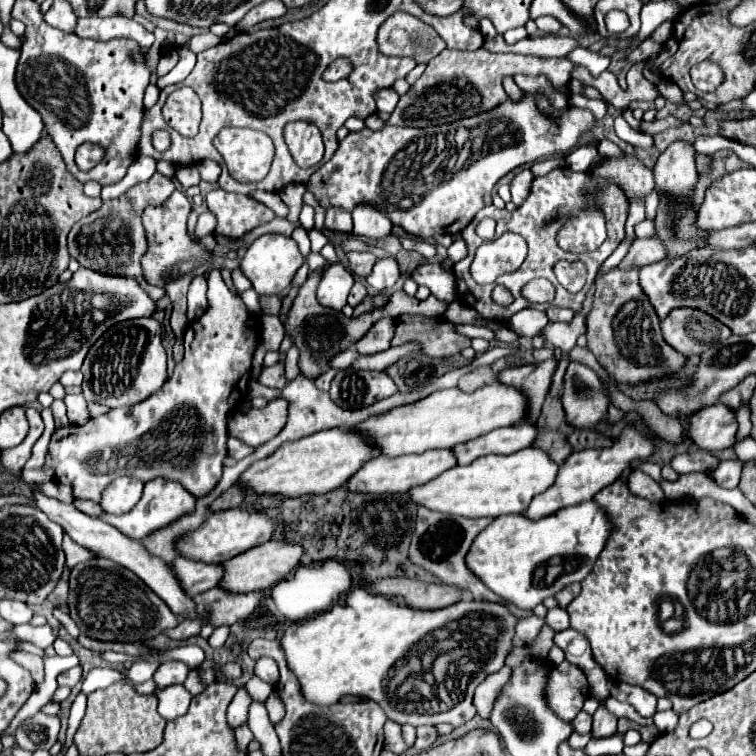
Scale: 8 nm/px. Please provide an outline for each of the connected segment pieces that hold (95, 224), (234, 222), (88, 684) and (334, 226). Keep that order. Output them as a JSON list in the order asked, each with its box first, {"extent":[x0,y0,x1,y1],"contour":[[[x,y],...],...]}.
[{"extent":[68,172,174,284],"contour":[[[154,172],[150,180],[132,186],[126,194],[122,194],[116,200],[104,202],[98,212],[88,214],[86,218],[78,220],[76,226],[72,226],[68,234],[70,256],[78,260],[80,266],[84,268],[98,270],[110,276],[132,276],[138,278],[140,284],[144,284],[140,258],[146,252],[146,236],[140,224],[140,216],[148,204],[160,206],[166,202],[166,198],[170,198],[172,192],[174,192],[174,182],[164,178],[160,172]]]},{"extent":[205,188,276,238],"contour":[[[220,188],[212,190],[205,201],[208,210],[214,212],[218,218],[216,234],[224,234],[230,238],[240,238],[248,230],[276,218],[272,210],[268,210],[251,196],[222,192]]]},{"extent":[82,668,130,694],"contour":[[[94,668],[88,672],[88,676],[82,682],[82,692],[90,694],[98,688],[106,688],[110,684],[114,684],[116,680],[124,680],[124,676],[130,676],[130,670],[126,670],[124,674],[120,674],[114,668]]]},{"extent":[324,208,352,232],"contour":[[[328,208],[324,228],[326,230],[334,230],[334,232],[352,232],[350,212],[346,212],[342,208]]]}]

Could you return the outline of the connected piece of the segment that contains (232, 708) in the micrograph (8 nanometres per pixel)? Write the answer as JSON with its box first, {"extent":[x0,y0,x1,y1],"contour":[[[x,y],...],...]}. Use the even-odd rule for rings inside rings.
{"extent":[226,688,252,732],"contour":[[[240,688],[240,690],[236,692],[236,696],[232,698],[232,702],[230,702],[230,706],[228,706],[228,712],[226,712],[228,726],[230,726],[232,732],[234,732],[238,726],[246,724],[246,714],[248,714],[250,702],[252,702],[252,698],[244,692],[244,688]]]}

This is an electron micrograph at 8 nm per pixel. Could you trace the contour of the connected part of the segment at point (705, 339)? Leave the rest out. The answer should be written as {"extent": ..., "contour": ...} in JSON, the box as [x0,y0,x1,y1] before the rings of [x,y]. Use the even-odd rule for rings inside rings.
{"extent":[662,308,732,356],"contour":[[[694,308],[672,310],[662,322],[664,340],[684,356],[702,354],[710,344],[726,340],[732,332],[710,314]]]}

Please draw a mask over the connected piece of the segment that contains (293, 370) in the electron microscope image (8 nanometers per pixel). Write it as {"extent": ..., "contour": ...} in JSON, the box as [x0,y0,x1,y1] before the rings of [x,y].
{"extent":[284,346,300,382],"contour":[[[292,346],[292,348],[288,350],[284,370],[286,370],[286,380],[288,380],[288,382],[292,382],[292,380],[300,374],[300,370],[298,370],[298,348],[296,348],[296,346]]]}

